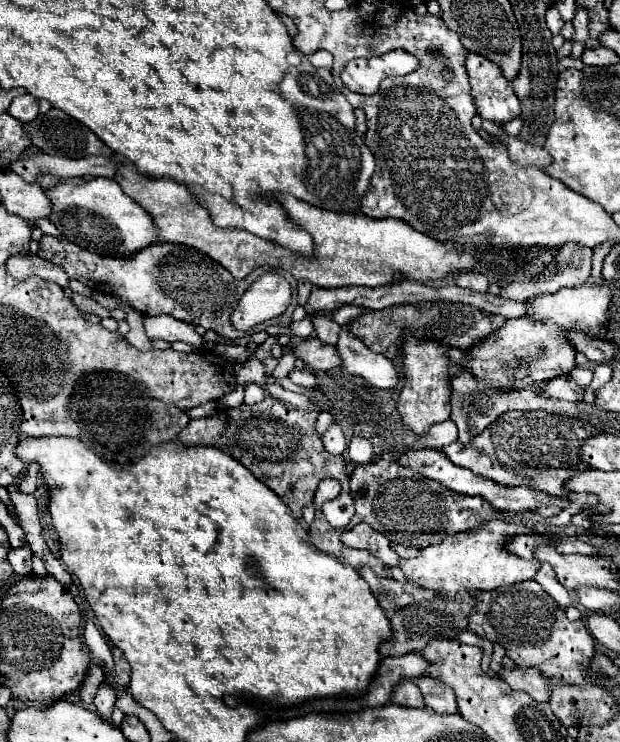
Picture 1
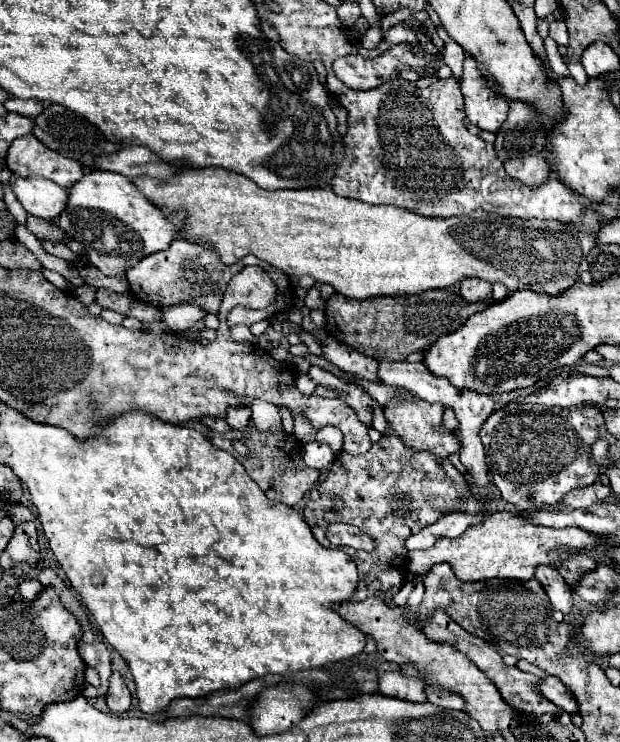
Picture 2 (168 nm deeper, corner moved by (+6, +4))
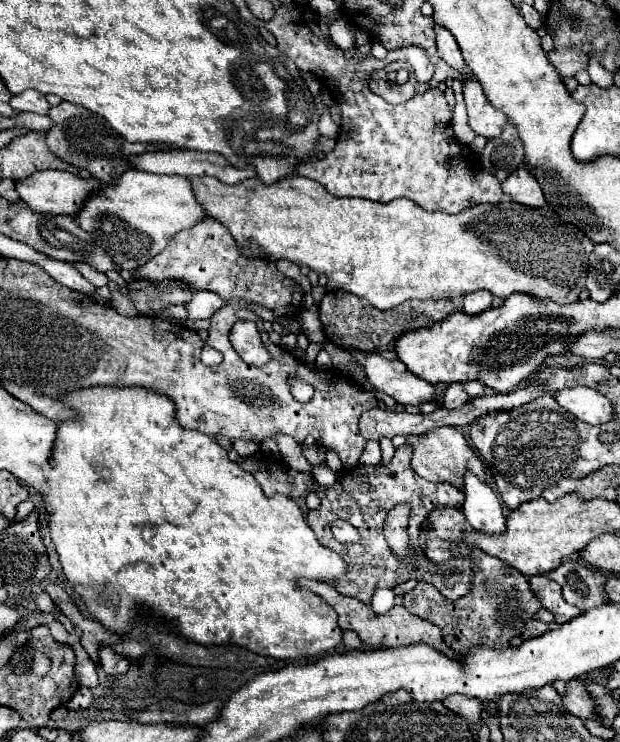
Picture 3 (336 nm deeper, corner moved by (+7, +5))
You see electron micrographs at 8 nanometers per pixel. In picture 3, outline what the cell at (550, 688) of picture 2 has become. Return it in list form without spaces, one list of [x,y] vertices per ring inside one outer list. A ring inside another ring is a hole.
[[[569,680],[565,684],[565,694],[563,698],[563,706],[579,718],[595,718],[595,704],[589,696],[589,692],[585,690],[585,686],[579,680]]]

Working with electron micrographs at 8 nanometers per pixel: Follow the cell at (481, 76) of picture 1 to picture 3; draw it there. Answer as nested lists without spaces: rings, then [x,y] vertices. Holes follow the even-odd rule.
[[[471,76],[469,80],[465,80],[463,96],[469,114],[469,126],[475,130],[475,134],[481,134],[485,138],[499,136],[503,126],[507,124],[507,116],[501,110],[497,110],[493,104],[489,104],[477,78]]]

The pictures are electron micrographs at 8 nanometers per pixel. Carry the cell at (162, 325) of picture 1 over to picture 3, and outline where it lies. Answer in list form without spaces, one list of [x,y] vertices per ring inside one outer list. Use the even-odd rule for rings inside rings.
[[[195,292],[193,300],[185,304],[189,320],[199,320],[199,318],[211,318],[227,300],[221,300],[219,296],[213,296],[213,292]]]

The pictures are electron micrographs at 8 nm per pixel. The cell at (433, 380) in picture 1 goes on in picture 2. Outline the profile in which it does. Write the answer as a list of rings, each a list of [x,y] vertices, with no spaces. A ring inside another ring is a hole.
[[[392,399],[386,409],[384,409],[386,421],[392,425],[392,429],[396,431],[398,437],[402,437],[402,441],[414,449],[414,451],[428,451],[440,459],[446,459],[452,453],[460,451],[460,441],[458,435],[454,431],[444,431],[442,429],[442,415],[444,415],[444,407],[438,403],[426,403],[422,399],[414,399],[414,401],[400,401],[400,399]]]

